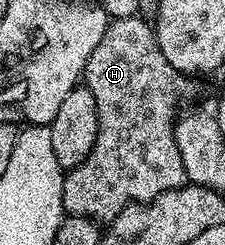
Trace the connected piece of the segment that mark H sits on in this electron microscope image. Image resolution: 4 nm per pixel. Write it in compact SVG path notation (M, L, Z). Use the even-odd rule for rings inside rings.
M139 16L117 17L109 20L102 43L94 47L94 55L84 68L83 84L87 85L94 103L98 103L98 139L94 151L64 175L62 199L65 214L90 217L97 223L111 223L128 205L147 203L166 193L181 189L188 181L175 142L175 125L180 101L196 93L196 85L187 73L179 73L156 42L156 30Z

